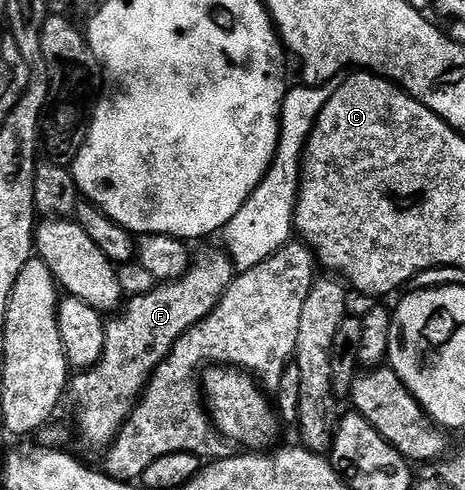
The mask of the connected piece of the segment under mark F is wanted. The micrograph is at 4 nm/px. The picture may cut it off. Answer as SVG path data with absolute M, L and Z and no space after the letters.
M226 249L203 250L196 253L191 259L191 267L179 278L173 278L170 282L156 284L145 296L127 298L125 305L114 316L108 317L105 322L105 350L101 352L101 360L97 360L95 366L76 373L69 382L69 402L75 405L75 426L79 429L79 438L91 450L106 451L107 447L115 441L119 430L123 427L131 409L139 401L140 394L147 386L147 381L155 374L155 370L169 356L173 344L193 328L221 300L221 296L229 288L229 284L236 276L235 265L231 263L231 257Z

